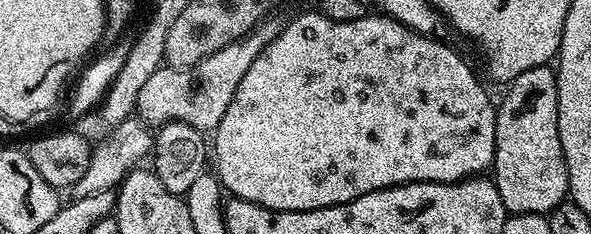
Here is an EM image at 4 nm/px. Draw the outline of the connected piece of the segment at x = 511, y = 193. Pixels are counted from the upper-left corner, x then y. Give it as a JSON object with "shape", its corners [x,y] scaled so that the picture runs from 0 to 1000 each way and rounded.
{"shape":[[[927,278],[890,295],[890,312],[858,359],[854,389],[860,393],[854,397],[853,427],[844,427],[839,466],[839,632],[829,718],[831,761],[860,919],[926,919],[963,846],[958,671],[951,654],[951,603],[944,585],[944,363],[939,299]]]}

